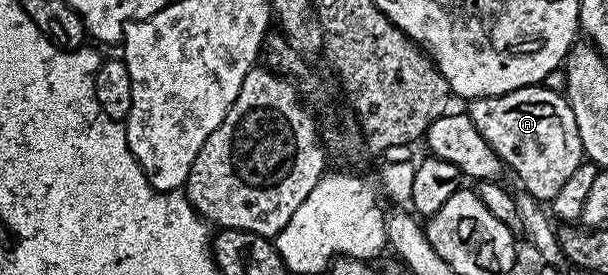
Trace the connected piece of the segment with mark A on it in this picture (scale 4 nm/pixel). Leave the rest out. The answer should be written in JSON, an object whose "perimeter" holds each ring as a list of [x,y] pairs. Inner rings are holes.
{"perimeter":[[[545,84],[529,85],[499,97],[475,97],[468,106],[472,123],[476,123],[476,131],[480,131],[482,138],[496,151],[503,166],[518,176],[518,185],[541,203],[553,202],[556,191],[560,191],[560,187],[568,183],[572,171],[584,163],[580,131],[576,127],[576,115],[572,115],[572,107],[561,92],[553,93],[546,88]]]}

